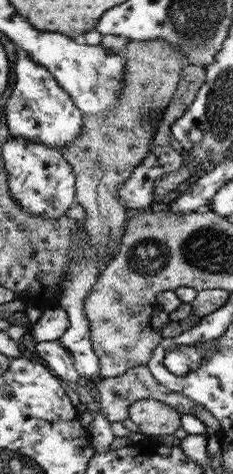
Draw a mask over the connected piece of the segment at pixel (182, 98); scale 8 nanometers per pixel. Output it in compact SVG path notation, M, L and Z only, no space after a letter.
M189 64L183 68L177 89L161 116L158 130L154 135L153 145L169 145L170 127L177 119L180 119L193 103L196 93L203 85L205 78L205 67Z

